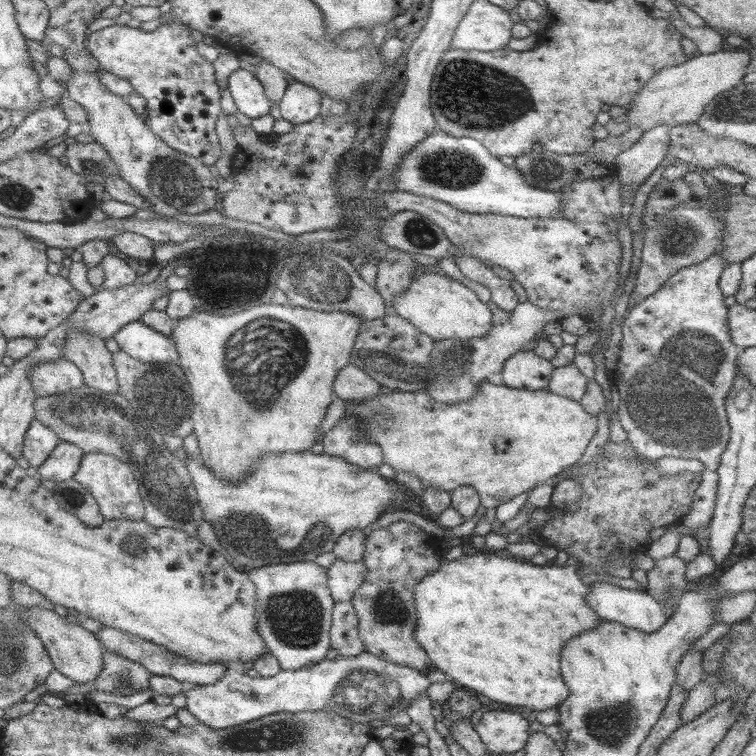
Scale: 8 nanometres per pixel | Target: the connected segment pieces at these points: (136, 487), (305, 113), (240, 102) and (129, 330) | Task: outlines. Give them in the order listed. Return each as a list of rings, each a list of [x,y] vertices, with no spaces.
[[[83,453],[73,478],[90,491],[105,519],[143,520],[144,504],[140,493],[143,483],[135,478],[135,473],[129,464],[109,454]]]
[[[294,81],[285,90],[279,107],[282,118],[294,125],[310,122],[321,114],[321,92]]]
[[[245,69],[232,72],[227,82],[237,110],[253,120],[260,120],[261,116],[270,112],[274,102],[264,96],[264,87],[256,75]]]
[[[132,321],[124,325],[114,335],[114,340],[122,351],[142,362],[175,363],[179,360],[175,342],[145,326],[141,321]]]

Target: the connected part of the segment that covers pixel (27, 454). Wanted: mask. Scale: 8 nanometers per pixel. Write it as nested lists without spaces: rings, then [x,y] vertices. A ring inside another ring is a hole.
[[[34,419],[25,434],[22,456],[32,466],[42,466],[44,461],[52,454],[60,438],[45,424]]]

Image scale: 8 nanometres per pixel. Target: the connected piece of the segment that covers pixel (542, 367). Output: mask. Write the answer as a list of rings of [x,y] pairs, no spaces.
[[[518,351],[503,364],[499,383],[509,388],[523,390],[546,390],[555,367],[549,359],[530,351]]]

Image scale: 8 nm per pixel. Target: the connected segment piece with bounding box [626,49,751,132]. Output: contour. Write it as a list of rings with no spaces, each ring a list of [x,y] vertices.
[[[742,49],[734,52],[714,52],[692,58],[683,64],[664,67],[659,70],[639,93],[633,98],[631,106],[626,108],[628,130],[638,126],[644,131],[655,127],[668,127],[679,124],[696,123],[704,107],[719,93],[734,88],[750,70],[751,50]]]

